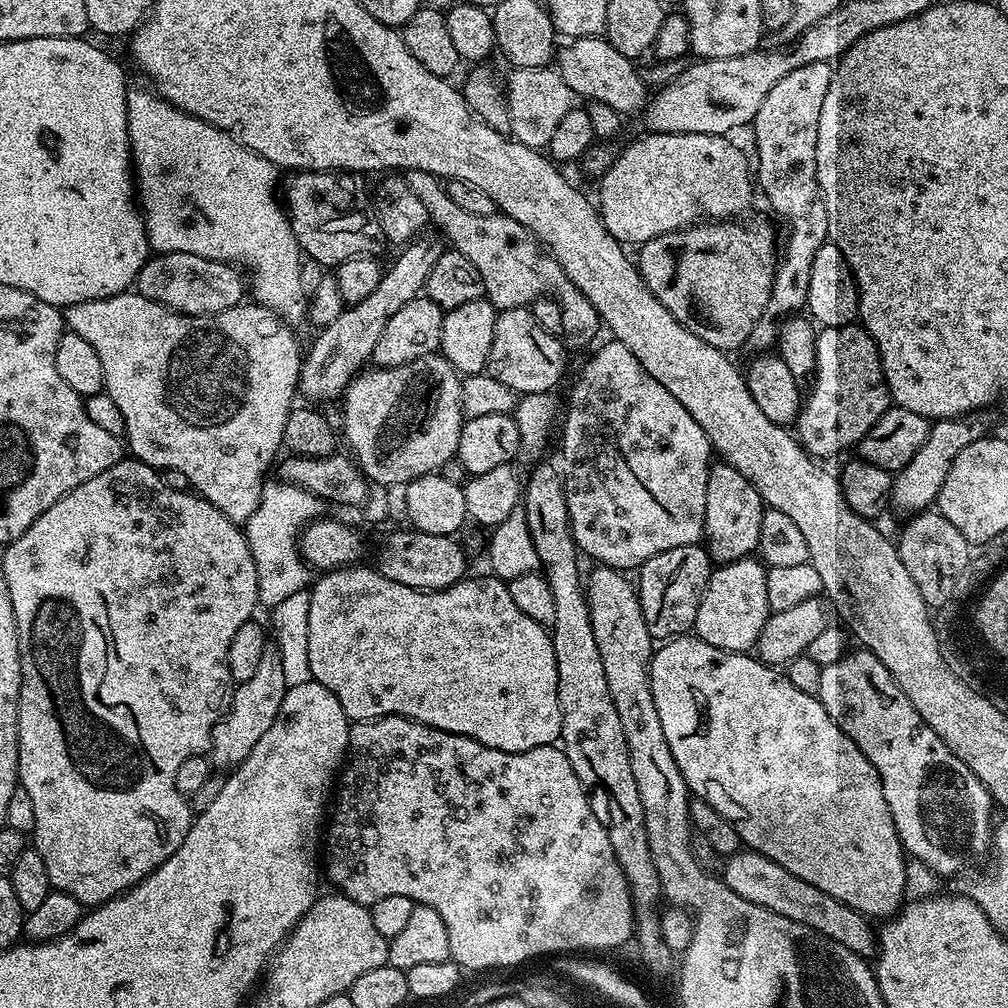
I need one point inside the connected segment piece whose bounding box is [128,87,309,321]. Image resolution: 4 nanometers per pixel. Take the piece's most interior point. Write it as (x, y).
(201, 192)

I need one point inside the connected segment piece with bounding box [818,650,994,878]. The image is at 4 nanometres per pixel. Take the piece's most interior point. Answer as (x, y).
(939, 808)

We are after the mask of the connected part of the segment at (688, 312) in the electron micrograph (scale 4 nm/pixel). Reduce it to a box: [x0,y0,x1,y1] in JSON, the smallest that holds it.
[639,222,778,353]

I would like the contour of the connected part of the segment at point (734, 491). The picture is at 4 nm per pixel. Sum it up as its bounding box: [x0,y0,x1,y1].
[703,462,765,566]

